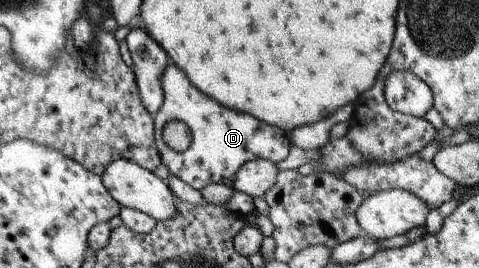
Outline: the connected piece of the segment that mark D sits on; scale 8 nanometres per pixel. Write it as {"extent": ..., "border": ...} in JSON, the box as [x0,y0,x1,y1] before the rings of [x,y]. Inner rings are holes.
{"extent":[152,63,290,190],"border":[[[169,63],[161,75],[163,100],[152,115],[155,149],[160,154],[162,171],[180,178],[192,189],[199,190],[208,184],[231,183],[238,168],[256,158],[273,164],[282,161],[290,151],[288,133],[279,127],[268,125],[255,117],[237,112],[202,93],[189,82],[187,75],[179,67]],[[170,120],[182,121],[191,133],[189,147],[183,152],[172,151],[162,141],[163,125]]]}

